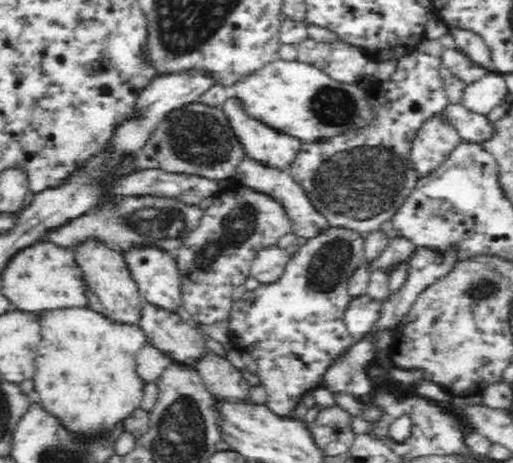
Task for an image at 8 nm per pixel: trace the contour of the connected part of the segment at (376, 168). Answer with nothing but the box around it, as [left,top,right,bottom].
[286,48,449,235]

